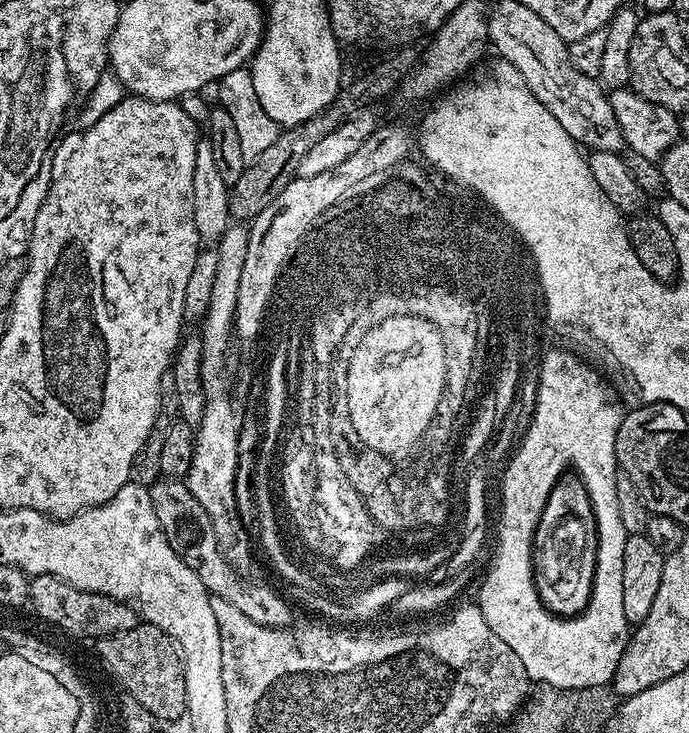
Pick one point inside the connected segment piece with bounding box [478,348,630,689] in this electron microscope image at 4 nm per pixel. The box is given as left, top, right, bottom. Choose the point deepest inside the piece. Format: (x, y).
(576, 419)

